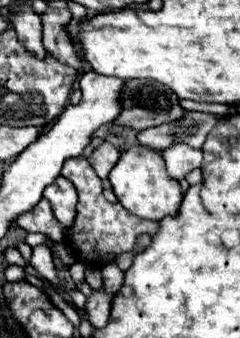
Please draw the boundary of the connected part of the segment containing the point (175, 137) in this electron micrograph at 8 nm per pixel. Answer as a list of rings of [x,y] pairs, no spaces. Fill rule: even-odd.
[[[185,111],[181,119],[167,121],[157,127],[149,127],[139,131],[137,139],[143,147],[163,151],[175,143],[185,143],[189,147],[201,149],[207,133],[217,125],[219,117],[213,113],[201,113],[201,111]]]

